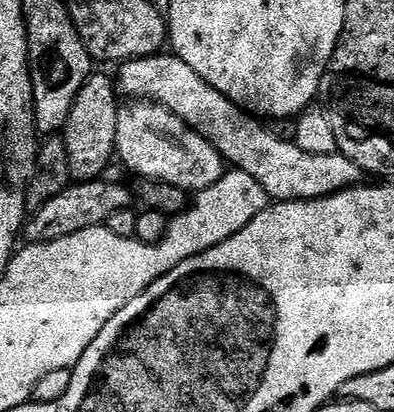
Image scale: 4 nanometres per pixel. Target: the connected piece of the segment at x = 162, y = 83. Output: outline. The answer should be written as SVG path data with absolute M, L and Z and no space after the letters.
M158 53L142 59L127 59L120 67L121 72L116 72L115 82L122 96L129 95L125 97L133 101L162 103L191 129L198 131L221 154L226 164L247 173L247 177L255 177L255 181L263 185L270 200L278 203L297 203L300 199L326 199L328 195L336 195L337 192L358 186L362 182L363 172L359 165L355 165L355 161L340 153L328 155L304 152L295 142L279 141L279 137L275 137L273 130L260 118L250 115L248 111L232 103L223 93L209 87L207 81L203 81L203 77L199 77L199 73L195 73L195 69L191 69L191 65L187 65L187 61L183 61L177 55Z

